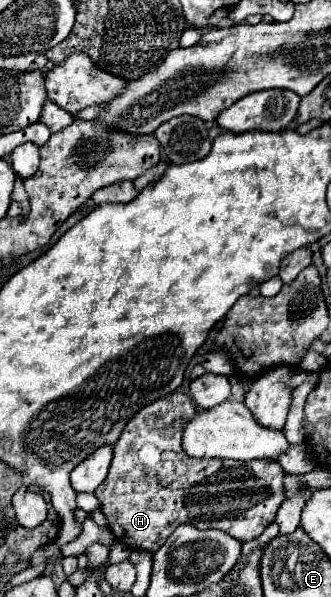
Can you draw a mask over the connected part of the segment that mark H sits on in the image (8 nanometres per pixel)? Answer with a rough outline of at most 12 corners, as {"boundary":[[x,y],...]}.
{"boundary":[[189,396],[147,404],[95,490],[117,540],[179,524],[247,542],[285,500],[279,462],[189,458]]}

